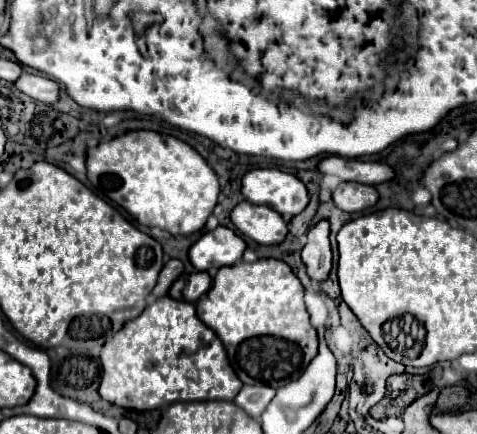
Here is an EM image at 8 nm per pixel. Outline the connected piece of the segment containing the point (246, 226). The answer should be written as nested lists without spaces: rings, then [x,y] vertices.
[[[247,200],[235,206],[231,220],[241,234],[257,244],[281,244],[287,236],[287,224],[273,208],[255,206]]]

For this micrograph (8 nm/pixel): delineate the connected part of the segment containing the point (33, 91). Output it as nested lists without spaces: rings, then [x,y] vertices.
[[[23,74],[15,86],[25,92],[27,96],[39,100],[39,102],[57,102],[61,94],[61,86],[55,80],[49,80],[45,76],[33,76],[33,74]]]

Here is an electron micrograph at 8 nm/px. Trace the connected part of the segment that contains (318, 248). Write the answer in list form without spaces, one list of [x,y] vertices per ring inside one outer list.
[[[319,222],[309,230],[309,242],[303,248],[303,262],[307,266],[307,274],[313,282],[325,282],[331,266],[333,266],[333,254],[329,244],[329,224]]]

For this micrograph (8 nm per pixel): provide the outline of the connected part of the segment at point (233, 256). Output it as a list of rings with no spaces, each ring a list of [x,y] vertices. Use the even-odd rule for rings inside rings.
[[[217,226],[215,230],[205,232],[189,248],[189,260],[195,270],[209,270],[211,266],[231,266],[241,258],[245,248],[247,244],[239,234],[235,234],[231,228]]]

